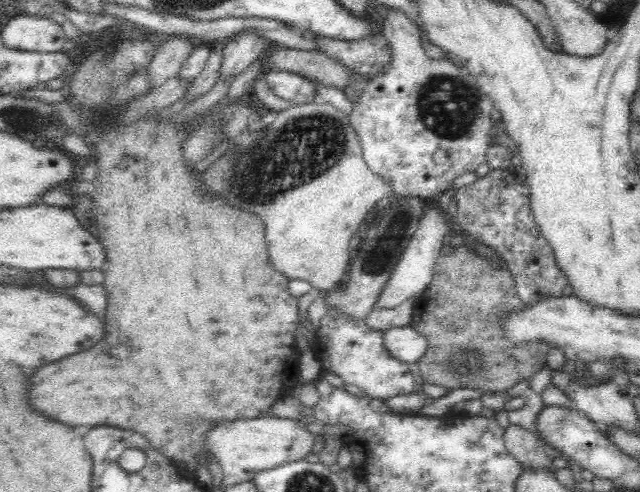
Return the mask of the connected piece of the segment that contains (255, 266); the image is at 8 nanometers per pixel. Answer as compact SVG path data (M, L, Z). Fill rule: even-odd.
M221 101L212 110L196 118L187 119L185 123L175 126L175 128L169 123L165 123L166 119L153 119L153 114L126 127L101 123L94 134L89 136L87 143L93 147L92 154L98 166L98 177L91 182L75 182L73 180L69 184L69 191L70 195L88 194L93 198L92 230L104 249L106 259L101 270L104 274L102 285L107 289L109 296L106 314L103 316L105 331L103 339L99 340L99 343L93 344L91 348L44 364L33 372L31 386L29 386L29 400L37 412L41 412L53 420L59 420L63 424L71 424L71 426L82 427L82 429L111 425L125 430L134 430L147 438L153 449L173 460L175 464L185 462L186 469L192 471L197 466L195 463L197 454L200 456L200 462L204 462L205 458L210 455L203 446L205 444L203 434L210 429L207 426L223 422L223 420L265 417L271 404L286 399L286 396L295 388L295 384L299 382L300 355L295 343L300 330L299 312L297 311L299 303L298 298L291 295L287 289L287 283L290 280L283 273L274 270L268 262L269 254L267 253L267 243L265 243L263 222L255 214L239 210L239 208L231 208L227 202L223 202L219 198L203 196L199 190L201 184L197 180L199 172L189 170L189 166L183 159L183 147L181 147L181 142L188 133L199 123L208 121L216 115L220 126L222 126L220 128L222 136L224 136L223 142L217 148L217 150L223 148L221 154L227 154L229 150L237 150L237 148L239 150L251 148L255 138L259 138L263 134L269 118L268 115L262 113L262 109L258 105L258 103L249 104L241 101L222 104Z

